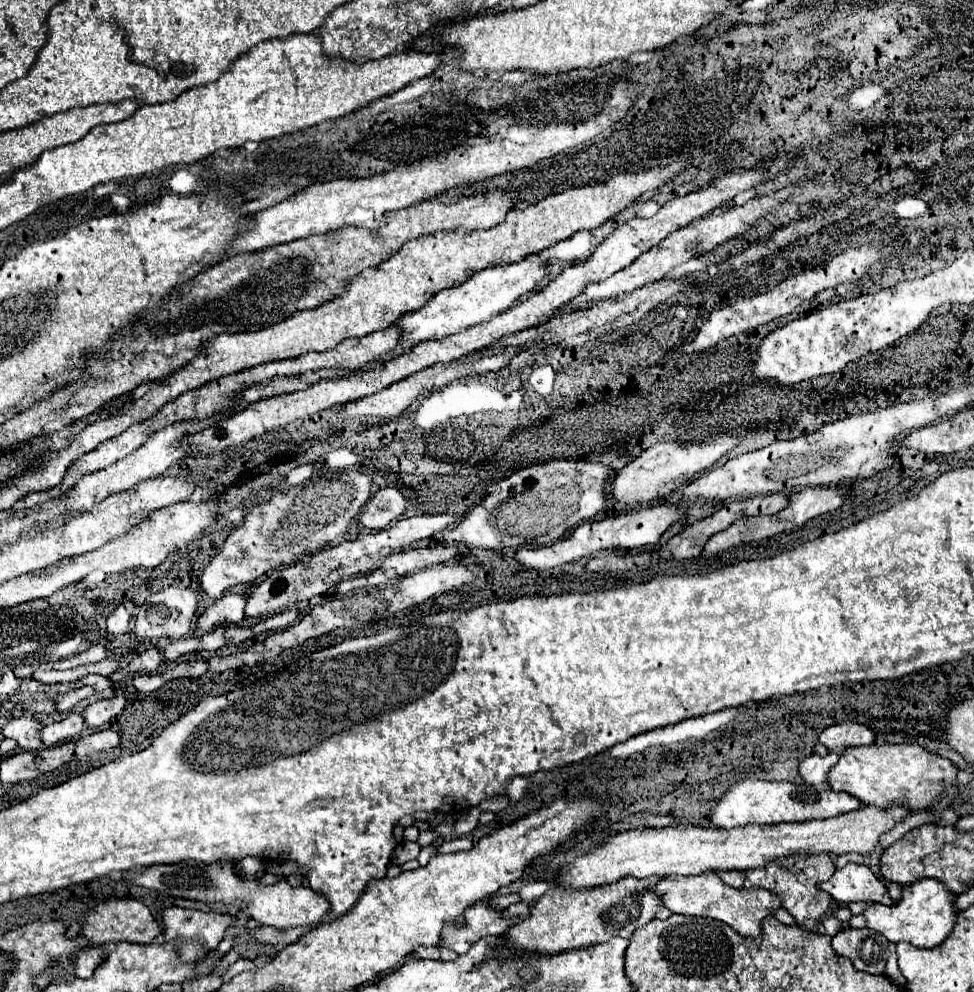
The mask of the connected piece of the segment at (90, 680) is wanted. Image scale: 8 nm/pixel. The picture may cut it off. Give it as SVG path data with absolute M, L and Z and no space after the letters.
M87 675L87 677L79 679L77 683L69 683L69 685L63 685L63 687L67 687L65 691L71 691L71 689L79 689L83 685L91 685L95 691L103 691L111 685L111 681L107 677L101 677L101 675Z

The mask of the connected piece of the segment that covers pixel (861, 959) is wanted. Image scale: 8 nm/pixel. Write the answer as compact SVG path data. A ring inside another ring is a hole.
M843 929L839 931L831 947L837 955L851 959L853 967L865 973L879 975L885 971L885 963L889 957L889 941L871 929Z

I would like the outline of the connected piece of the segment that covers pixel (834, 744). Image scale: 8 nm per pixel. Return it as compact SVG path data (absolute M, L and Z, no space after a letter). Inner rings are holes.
M851 721L831 725L819 735L819 743L823 743L829 751L835 751L835 753L839 753L847 747L871 745L873 739L875 739L875 735L869 727L859 725L859 723L851 723Z

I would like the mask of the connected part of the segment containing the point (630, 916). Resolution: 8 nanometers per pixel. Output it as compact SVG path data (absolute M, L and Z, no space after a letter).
M629 875L611 885L593 887L593 891L563 891L553 887L533 903L517 903L503 911L505 917L523 917L507 931L509 945L513 949L541 951L545 955L553 955L603 943L611 939L611 935L629 939L635 929L655 919L657 911L663 907L659 897L651 891L653 883L659 881L661 877L657 875L647 879L635 879Z

